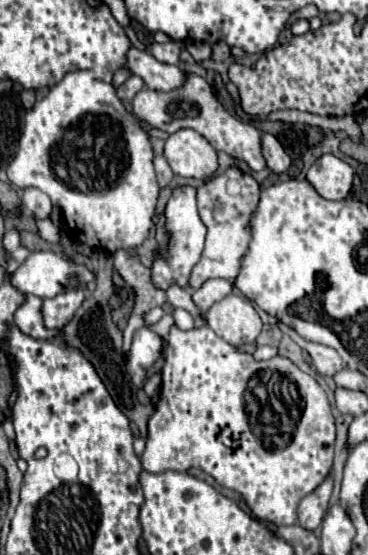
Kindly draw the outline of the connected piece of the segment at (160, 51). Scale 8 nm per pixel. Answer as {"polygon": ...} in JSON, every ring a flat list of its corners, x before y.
{"polygon":[[174,41,174,43,152,43,150,47,148,47,148,51,158,59,158,61,162,61,162,63,170,63,170,65,176,65,176,63,180,63,180,51,184,49,184,43,180,43,180,41]]}

